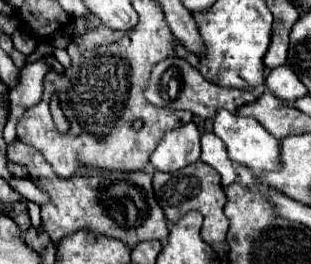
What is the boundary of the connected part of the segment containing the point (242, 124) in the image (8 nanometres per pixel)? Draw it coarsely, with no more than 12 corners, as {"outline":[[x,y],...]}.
{"outline":[[217,110],[213,134],[233,162],[279,166],[279,140],[255,118]]}

